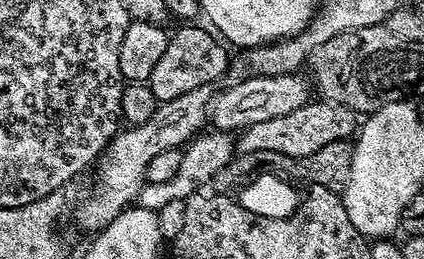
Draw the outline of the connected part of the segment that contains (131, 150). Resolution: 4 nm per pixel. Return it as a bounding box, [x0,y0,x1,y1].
[78,87,212,234]

